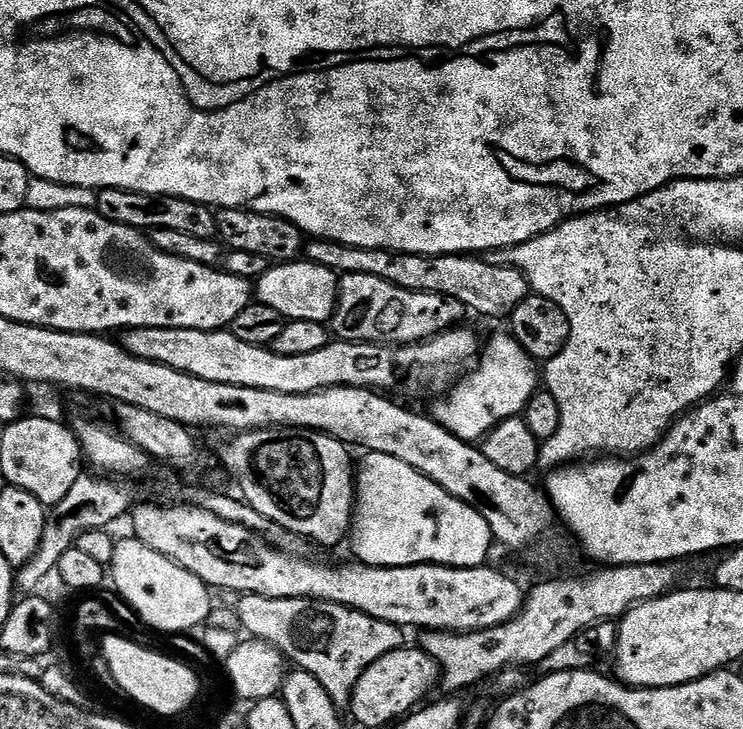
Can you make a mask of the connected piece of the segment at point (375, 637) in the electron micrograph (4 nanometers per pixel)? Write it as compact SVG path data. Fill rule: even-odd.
M241 595L234 607L240 627L253 640L265 640L270 646L280 651L289 665L295 666L299 671L314 674L318 682L322 682L326 694L338 706L348 706L352 702L352 691L362 678L362 674L378 658L390 654L394 650L405 647L405 629L390 622L382 622L378 618L370 618L353 608L347 608L341 604L331 604L321 600L307 600L307 598L266 598L265 596Z

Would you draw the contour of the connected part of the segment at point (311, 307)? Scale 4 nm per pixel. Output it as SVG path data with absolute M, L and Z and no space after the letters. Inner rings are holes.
M297 258L287 264L273 263L255 281L254 296L257 301L284 316L285 321L301 320L327 325L336 309L338 276L326 266L311 264L306 258Z

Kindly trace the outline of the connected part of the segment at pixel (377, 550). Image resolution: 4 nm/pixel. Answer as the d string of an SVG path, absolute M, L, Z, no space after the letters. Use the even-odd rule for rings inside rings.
M369 452L363 457L365 460L359 461L358 467L354 472L354 511L352 513L352 527L350 529L350 541L352 540L352 552L356 555L355 559L361 564L368 565L369 568L405 568L406 566L414 566L415 564L445 564L448 568L483 568L488 556L488 551L494 548L494 537L490 526L486 526L486 518L482 518L482 514L478 514L478 510L474 510L474 506L466 506L466 502L462 502L458 498L454 498L450 494L446 494L446 490L442 490L442 486L438 486L430 478L426 478L418 470L414 470L410 466L406 466L406 462L398 462L398 458L394 458L390 454L378 454L377 452Z

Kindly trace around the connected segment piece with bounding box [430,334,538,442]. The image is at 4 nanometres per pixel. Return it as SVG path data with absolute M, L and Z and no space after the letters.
M511 334L492 336L486 340L471 371L455 381L454 387L447 393L449 396L438 401L430 412L450 434L469 442L480 442L491 428L503 420L520 416L537 390L537 361L526 354L526 350L522 350L520 343Z

